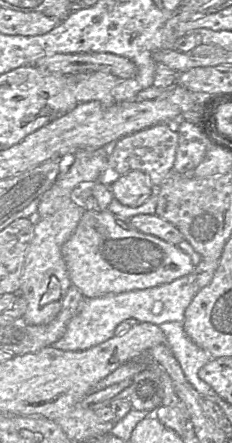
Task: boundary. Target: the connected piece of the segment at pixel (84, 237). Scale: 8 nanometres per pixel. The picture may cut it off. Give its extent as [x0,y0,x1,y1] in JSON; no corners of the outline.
[61,210,195,298]

